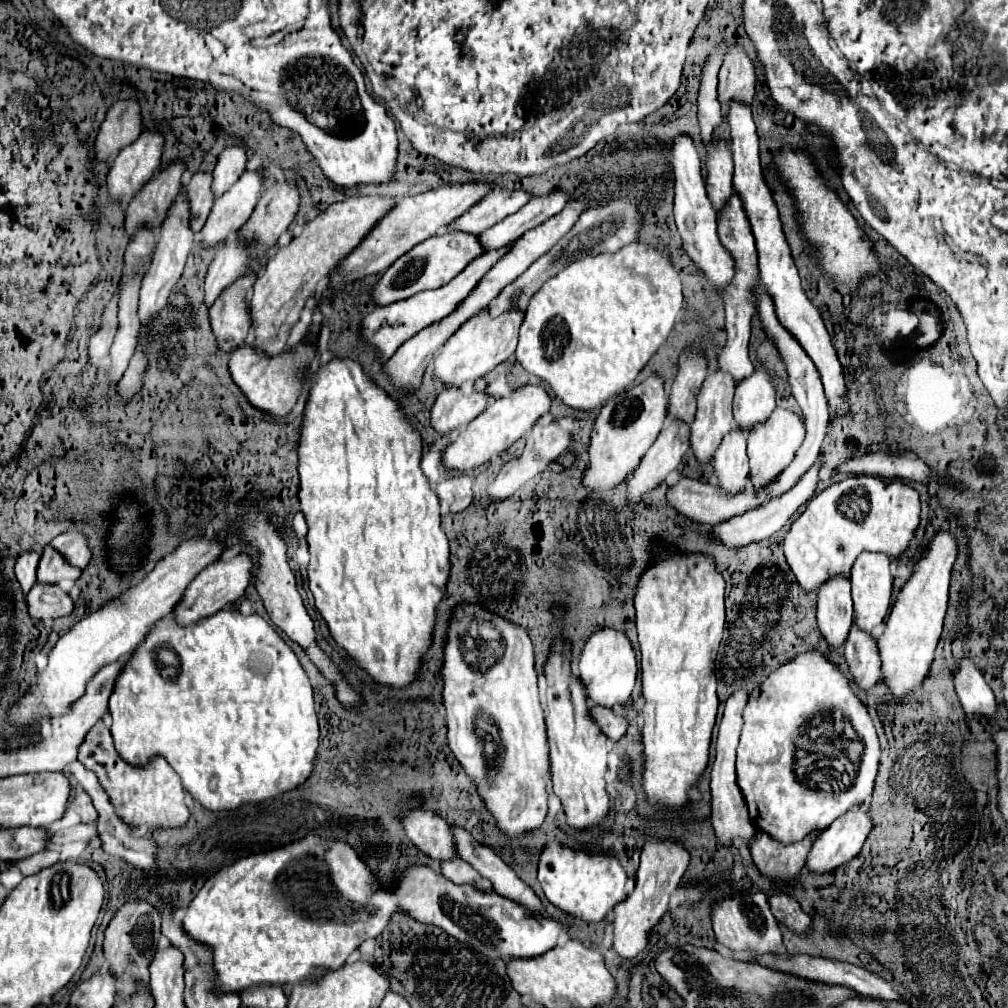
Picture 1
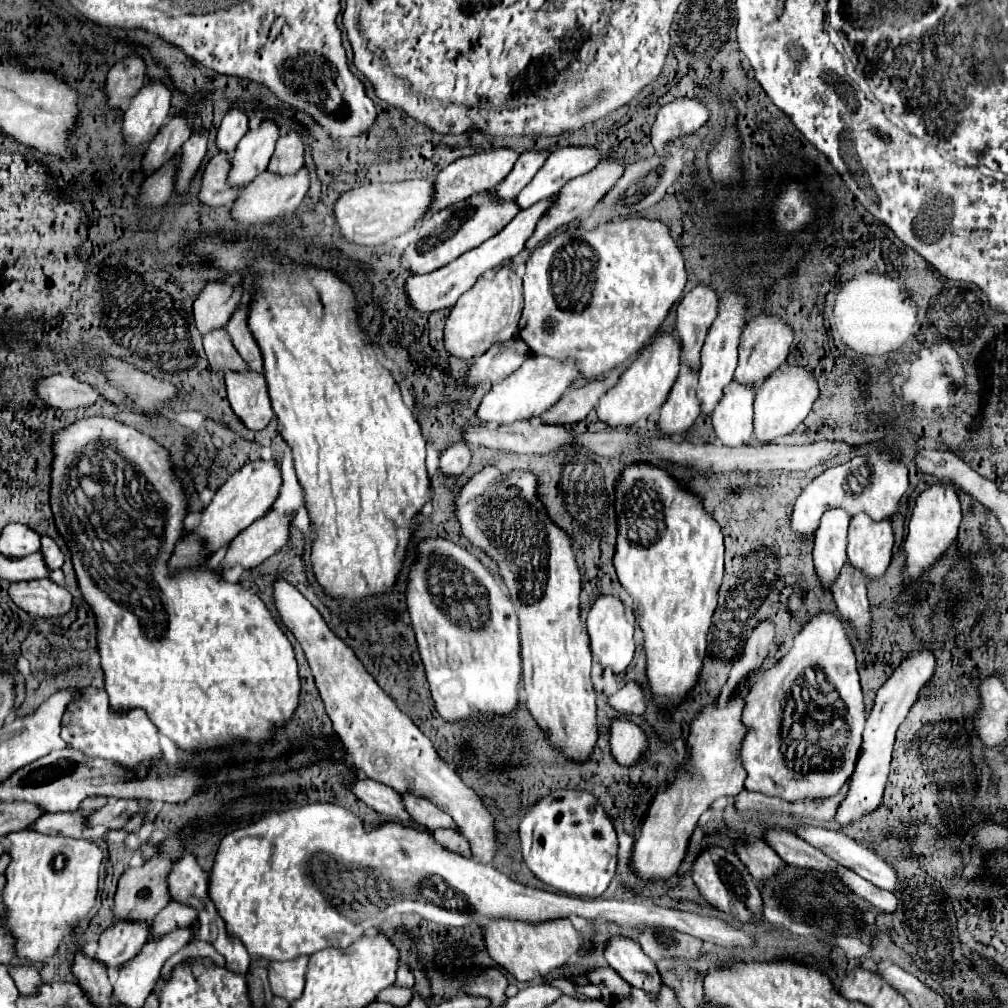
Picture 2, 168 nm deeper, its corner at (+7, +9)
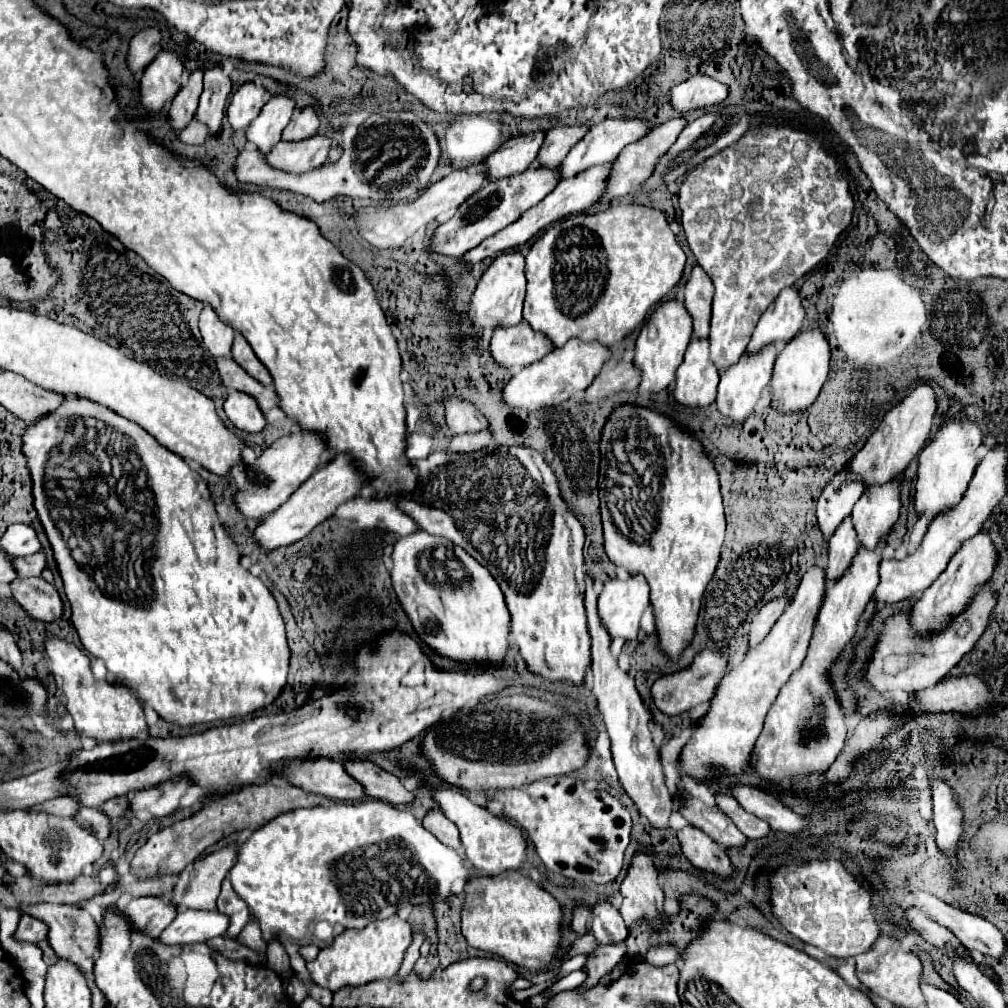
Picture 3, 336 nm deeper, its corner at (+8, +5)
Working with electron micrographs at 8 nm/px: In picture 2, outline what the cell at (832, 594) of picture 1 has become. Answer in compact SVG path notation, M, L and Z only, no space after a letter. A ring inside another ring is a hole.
M831 508L821 518L821 524L815 532L813 562L819 584L823 590L831 592L831 584L839 578L843 564L847 562L847 526L851 516L841 508Z

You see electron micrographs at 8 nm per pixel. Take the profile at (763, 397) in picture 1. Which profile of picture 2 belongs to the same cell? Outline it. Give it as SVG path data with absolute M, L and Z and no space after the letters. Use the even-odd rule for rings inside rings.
M765 314L755 316L743 330L739 344L739 366L735 370L733 380L739 384L753 384L753 386L761 384L767 376L771 376L771 372L777 372L779 366L787 362L791 340L793 332L789 326L781 322L779 316L765 316Z

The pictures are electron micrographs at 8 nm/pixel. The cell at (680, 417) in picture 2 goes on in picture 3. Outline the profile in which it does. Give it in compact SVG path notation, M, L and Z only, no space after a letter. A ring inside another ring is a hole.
M692 338L684 354L684 362L678 366L676 372L676 402L686 404L690 408L712 404L716 400L718 380L718 370L710 360L708 338Z

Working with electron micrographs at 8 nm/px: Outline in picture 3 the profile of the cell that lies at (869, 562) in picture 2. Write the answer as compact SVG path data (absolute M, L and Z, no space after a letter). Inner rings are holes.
M904 474L894 476L894 480L882 486L870 486L864 490L860 500L852 508L854 528L858 532L858 542L874 550L880 538L892 530L900 514L900 484Z

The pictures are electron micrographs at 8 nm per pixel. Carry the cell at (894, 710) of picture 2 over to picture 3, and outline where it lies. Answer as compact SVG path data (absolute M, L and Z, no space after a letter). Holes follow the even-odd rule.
M982 530L976 536L972 536L970 540L966 540L958 548L958 552L954 552L948 568L938 576L938 580L928 590L924 590L922 598L912 606L912 610L914 610L912 612L912 624L914 624L916 632L920 632L920 634L938 632L954 616L964 612L968 608L968 602L974 598L978 584L988 582L988 578L992 576L996 566L998 566L998 550L996 550L994 542L990 540L988 532Z

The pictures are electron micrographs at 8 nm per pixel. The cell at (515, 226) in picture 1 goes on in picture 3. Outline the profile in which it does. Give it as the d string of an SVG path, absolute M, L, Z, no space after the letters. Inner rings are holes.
M606 118L606 120L602 120L600 124L592 126L592 130L562 160L562 164L560 164L562 178L576 176L578 172L582 172L586 168L592 168L592 166L614 160L622 152L624 146L628 146L630 142L640 140L642 136L646 136L646 130L652 130L652 128L654 128L654 124L646 118Z

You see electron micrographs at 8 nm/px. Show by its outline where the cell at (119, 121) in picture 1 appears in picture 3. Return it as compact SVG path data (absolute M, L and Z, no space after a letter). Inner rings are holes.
M144 28L140 30L132 42L130 42L130 54L128 54L128 66L136 74L142 72L162 50L162 34L158 28Z

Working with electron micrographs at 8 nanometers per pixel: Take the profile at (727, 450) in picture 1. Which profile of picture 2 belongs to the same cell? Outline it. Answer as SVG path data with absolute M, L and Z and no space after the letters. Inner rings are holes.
M731 382L723 390L723 400L715 408L711 420L717 442L729 448L747 446L753 438L753 398L755 390L747 384Z

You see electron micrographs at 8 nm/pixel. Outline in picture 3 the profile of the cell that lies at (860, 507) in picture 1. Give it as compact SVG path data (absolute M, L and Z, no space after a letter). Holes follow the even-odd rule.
M918 384L912 392L908 392L896 406L892 406L876 432L868 438L864 448L850 460L850 470L860 472L864 476L866 486L886 484L894 474L904 472L912 458L924 448L924 442L932 428L932 418L936 414L936 394L928 384Z

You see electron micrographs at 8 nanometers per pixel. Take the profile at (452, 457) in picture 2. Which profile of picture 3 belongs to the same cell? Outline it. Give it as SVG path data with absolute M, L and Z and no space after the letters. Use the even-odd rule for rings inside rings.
M490 428L480 430L480 432L464 432L464 434L454 436L454 440L450 442L450 450L452 452L474 452L478 448L484 448L492 440L494 438L492 438Z

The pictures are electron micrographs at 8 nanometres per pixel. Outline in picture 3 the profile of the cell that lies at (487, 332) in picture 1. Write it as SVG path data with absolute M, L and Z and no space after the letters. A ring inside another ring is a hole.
M510 250L494 258L494 262L488 266L488 270L478 280L476 292L472 296L472 310L474 318L472 324L476 330L496 326L514 326L518 320L522 320L522 302L524 302L524 290L526 290L526 278L524 278L524 254L518 250Z

